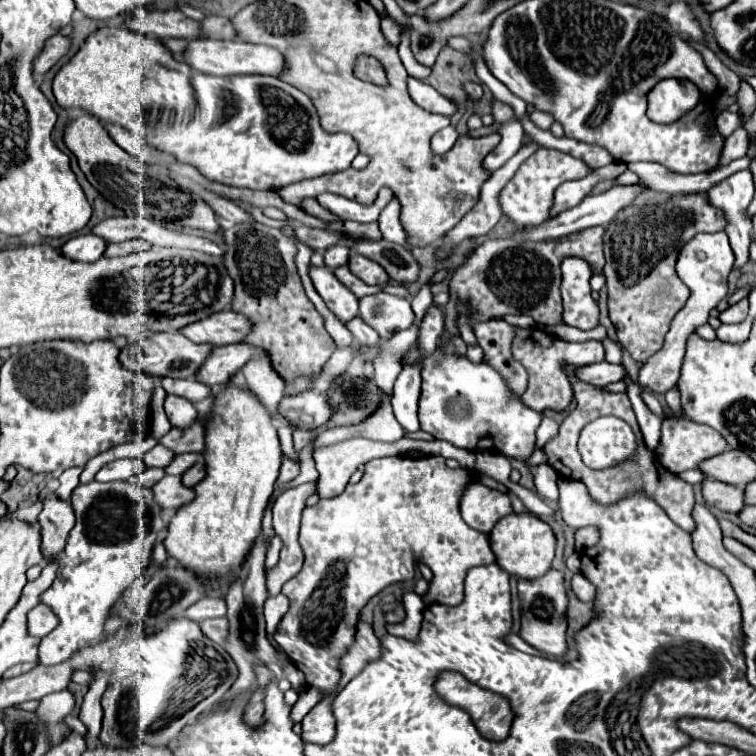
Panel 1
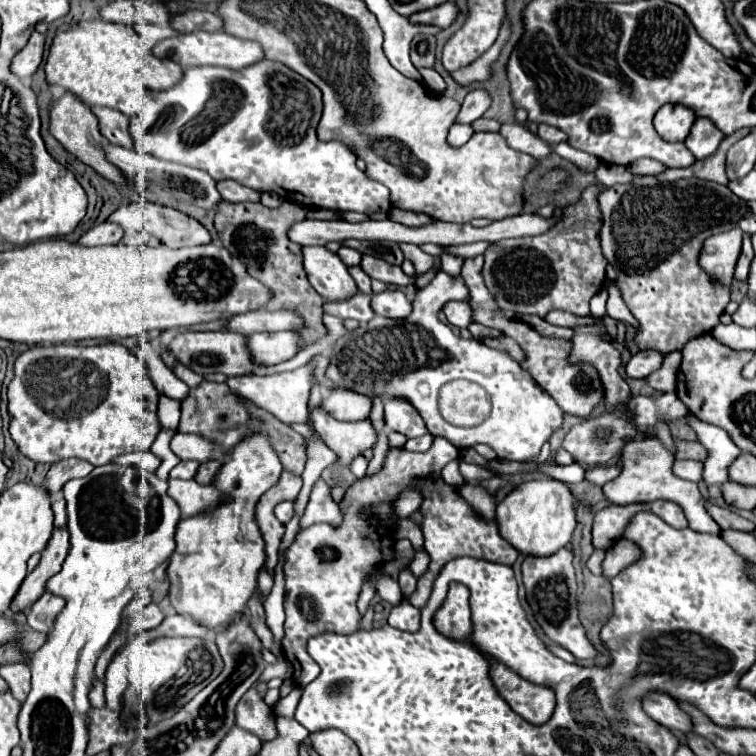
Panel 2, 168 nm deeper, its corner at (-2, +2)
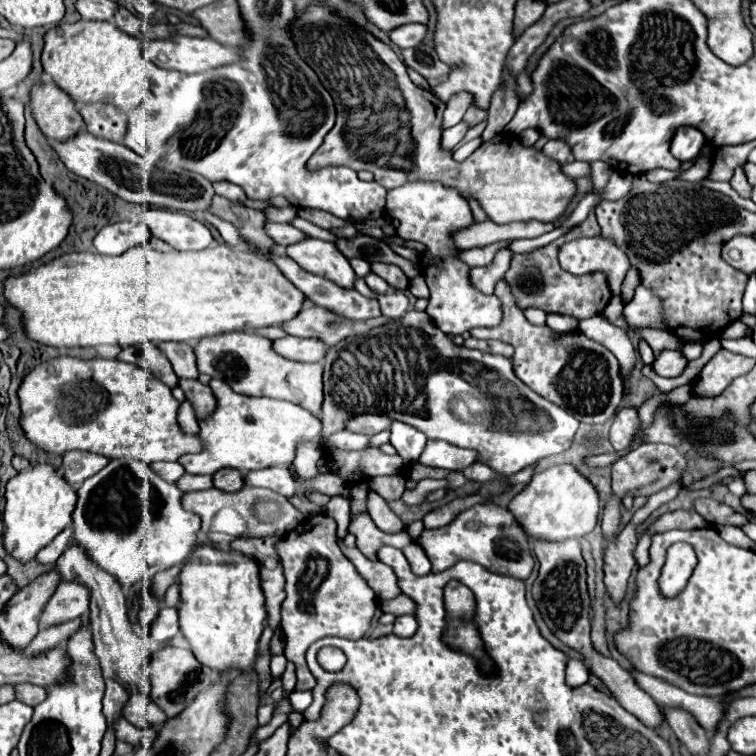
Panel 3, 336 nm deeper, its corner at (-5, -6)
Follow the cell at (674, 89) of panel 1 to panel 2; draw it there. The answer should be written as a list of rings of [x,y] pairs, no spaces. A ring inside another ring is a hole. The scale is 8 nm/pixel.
[[[665,105],[655,115],[653,123],[661,139],[667,143],[679,143],[687,139],[691,125],[695,123],[695,113],[683,105]]]

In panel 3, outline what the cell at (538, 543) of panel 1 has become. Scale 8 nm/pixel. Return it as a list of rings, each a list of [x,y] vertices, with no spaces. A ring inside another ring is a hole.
[[[556,465],[536,473],[532,481],[508,503],[508,511],[516,515],[518,525],[530,539],[544,539],[548,543],[562,543],[566,539],[580,539],[588,535],[598,521],[598,493],[570,465]]]

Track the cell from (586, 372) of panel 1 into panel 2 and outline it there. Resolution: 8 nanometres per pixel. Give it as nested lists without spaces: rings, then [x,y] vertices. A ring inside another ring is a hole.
[[[639,351],[625,365],[625,371],[627,371],[629,377],[635,377],[635,379],[649,377],[649,373],[653,373],[653,371],[657,371],[657,367],[661,367],[663,357],[665,355],[659,353],[659,351]]]

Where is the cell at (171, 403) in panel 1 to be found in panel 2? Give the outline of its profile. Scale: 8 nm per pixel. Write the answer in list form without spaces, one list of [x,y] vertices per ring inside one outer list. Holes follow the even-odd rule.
[[[143,341],[141,349],[147,353],[151,379],[155,383],[157,391],[163,393],[163,395],[169,395],[169,397],[173,397],[177,401],[183,401],[189,387],[185,387],[185,383],[181,383],[181,379],[177,379],[177,375],[173,375],[173,371],[169,371],[169,367],[161,361],[161,357],[155,353],[155,349],[151,347],[149,341]]]

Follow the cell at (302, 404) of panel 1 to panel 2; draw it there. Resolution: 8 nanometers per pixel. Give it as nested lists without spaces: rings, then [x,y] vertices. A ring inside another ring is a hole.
[[[333,389],[323,399],[323,409],[339,421],[365,421],[371,415],[371,399],[347,389]]]

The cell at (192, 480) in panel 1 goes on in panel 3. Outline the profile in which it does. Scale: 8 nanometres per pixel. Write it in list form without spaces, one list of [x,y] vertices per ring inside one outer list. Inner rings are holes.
[[[232,469],[216,471],[212,475],[212,481],[214,481],[214,487],[220,489],[220,491],[238,491],[238,489],[244,487],[242,473],[240,471],[232,471]]]

